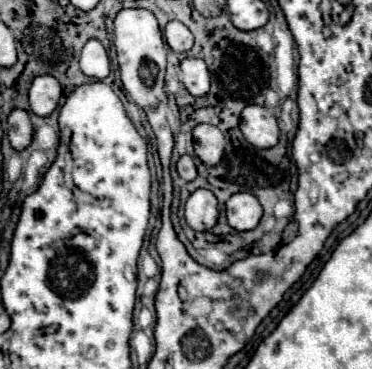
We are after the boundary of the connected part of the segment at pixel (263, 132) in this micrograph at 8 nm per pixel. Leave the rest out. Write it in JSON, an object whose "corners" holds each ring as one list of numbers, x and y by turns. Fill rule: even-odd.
{"corners":[[246,105,240,115,240,129,246,141,256,149,270,149,278,143,278,123,270,109,260,105]]}

